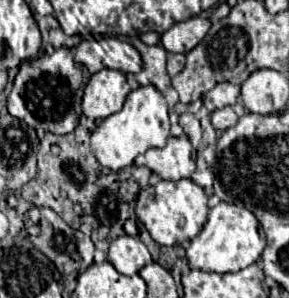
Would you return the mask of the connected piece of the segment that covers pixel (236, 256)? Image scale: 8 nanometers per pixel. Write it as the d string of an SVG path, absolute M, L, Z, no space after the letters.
M219 202L209 212L203 230L191 240L185 256L191 268L223 274L223 272L237 272L255 264L261 258L263 248L265 248L265 236L259 228L259 220L255 218L255 214L243 206Z

